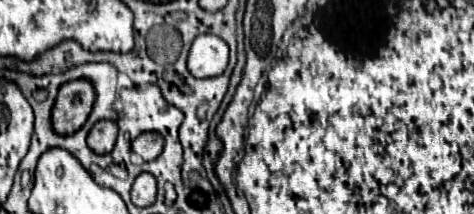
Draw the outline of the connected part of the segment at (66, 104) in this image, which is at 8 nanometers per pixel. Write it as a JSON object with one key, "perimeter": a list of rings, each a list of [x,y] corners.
{"perimeter":[[[70,80],[60,86],[56,104],[52,108],[52,124],[58,134],[76,132],[92,112],[96,90],[90,80]]]}

